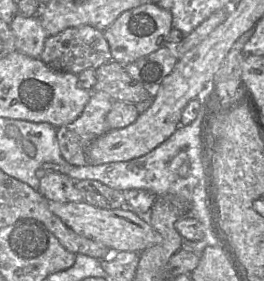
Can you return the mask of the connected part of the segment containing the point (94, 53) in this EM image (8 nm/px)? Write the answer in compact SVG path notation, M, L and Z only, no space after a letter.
M89 25L48 36L39 59L53 70L76 75L113 60L103 32Z

